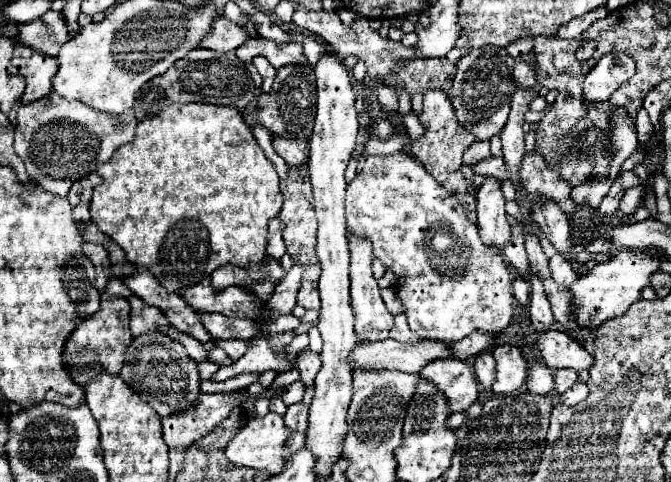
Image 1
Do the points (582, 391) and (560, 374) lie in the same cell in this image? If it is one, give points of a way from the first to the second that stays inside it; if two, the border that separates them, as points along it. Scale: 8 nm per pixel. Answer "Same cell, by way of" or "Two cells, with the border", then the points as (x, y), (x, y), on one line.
Two cells, with the border (557, 395), (563, 394), (565, 393), (565, 391), (568, 391), (578, 380)

